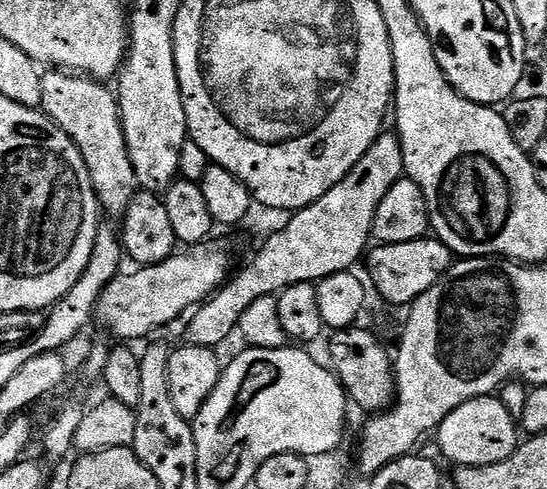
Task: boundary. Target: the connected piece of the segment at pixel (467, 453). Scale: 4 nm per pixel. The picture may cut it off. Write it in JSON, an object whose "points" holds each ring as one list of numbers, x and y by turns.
{"points":[[499,397,475,398,450,412,438,428,440,450,456,466,485,466,511,458,518,445,518,422]]}

